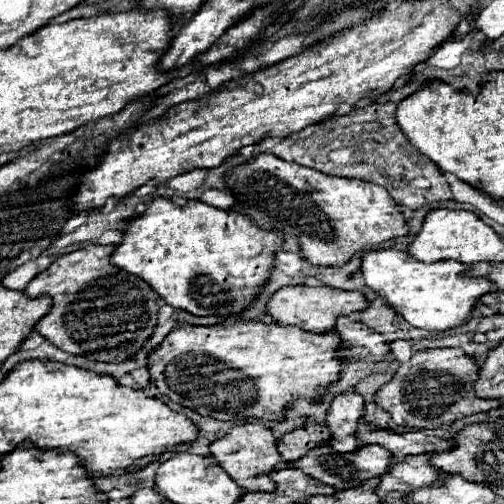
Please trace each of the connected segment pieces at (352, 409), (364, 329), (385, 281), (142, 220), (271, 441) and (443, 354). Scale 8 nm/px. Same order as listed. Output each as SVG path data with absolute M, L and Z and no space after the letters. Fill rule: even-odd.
M343 393L337 395L331 403L331 411L327 415L327 427L333 433L331 447L339 453L357 451L361 447L361 441L355 439L359 421L363 419L365 401L359 393Z
M339 317L335 330L339 331L342 345L341 349L345 351L349 345L361 345L361 347L371 347L377 343L387 343L385 337L377 331L373 331L367 325L361 322L349 323L351 319ZM349 323L349 324L347 324Z
M379 249L379 251L365 253L363 261L361 261L361 269L363 269L365 283L377 295L381 295L413 327L419 327L419 329L425 329L425 331L447 331L447 329L455 329L455 327L467 323L471 319L471 311L479 303L479 297L483 297L485 293L497 291L495 285L485 277L469 277L467 271L471 269L471 265L457 263L457 261L421 263L421 261L409 257L405 251L393 251L393 249Z
M155 199L143 215L127 223L125 239L113 251L111 263L147 281L159 297L175 309L191 311L197 317L231 317L243 313L261 293L271 277L275 253L281 249L283 241L283 235L253 225L253 221L237 211L223 211L201 201L187 201L177 207L171 199Z
M247 423L233 427L227 437L217 439L209 447L211 457L219 461L219 465L237 481L239 487L245 491L275 491L275 483L269 477L271 471L277 469L277 465L283 461L277 451L277 439L273 437L271 429L267 429L261 423Z
M425 349L415 351L413 357L399 365L395 377L379 389L375 401L381 409L391 413L393 421L411 429L437 429L447 427L463 415L485 413L491 409L499 409L501 401L497 399L481 399L475 393L479 365L475 359L469 359L465 351L459 349ZM465 403L467 407L457 407Z

